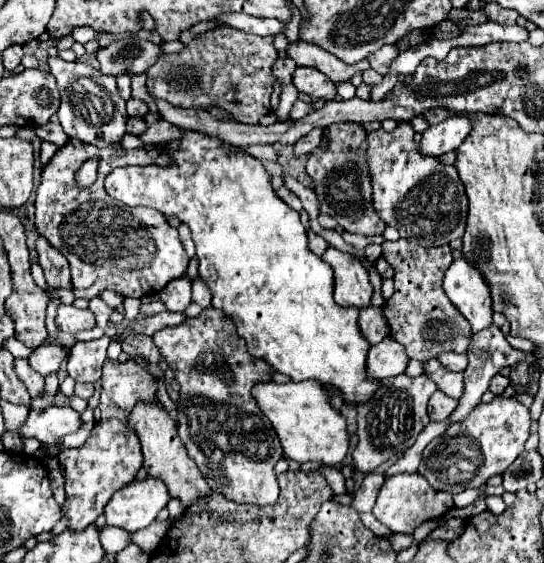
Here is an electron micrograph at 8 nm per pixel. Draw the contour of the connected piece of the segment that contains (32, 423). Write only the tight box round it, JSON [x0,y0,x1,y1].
[19,407,81,457]

